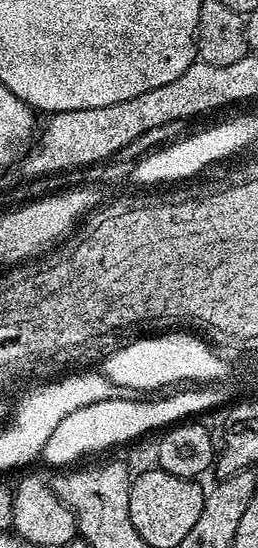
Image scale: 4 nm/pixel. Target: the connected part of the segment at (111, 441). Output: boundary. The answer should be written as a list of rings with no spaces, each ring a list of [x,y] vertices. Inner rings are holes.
[[[208,386],[199,387],[197,390],[199,390],[199,392],[176,392],[180,390],[174,390],[170,392],[172,393],[171,396],[164,396],[168,394],[159,395],[158,397],[162,396],[159,398],[159,400],[128,400],[128,398],[125,395],[122,395],[120,397],[112,398],[110,401],[95,402],[90,406],[81,407],[80,410],[75,410],[66,418],[61,419],[60,426],[56,427],[56,430],[52,431],[52,434],[48,437],[48,442],[44,443],[43,446],[40,447],[40,453],[42,453],[43,458],[46,459],[47,462],[50,464],[62,464],[58,466],[74,466],[77,465],[79,461],[81,461],[78,459],[80,459],[81,456],[85,454],[85,452],[102,452],[105,450],[105,448],[116,447],[117,444],[123,444],[123,446],[126,446],[129,445],[131,442],[137,441],[139,438],[149,437],[151,433],[153,433],[150,432],[153,430],[153,428],[160,428],[159,430],[166,430],[170,428],[171,425],[175,425],[181,421],[189,421],[191,418],[197,417],[198,414],[209,413],[210,411],[206,407],[206,404],[210,404],[210,400],[214,400],[214,396],[210,396],[210,389]]]

